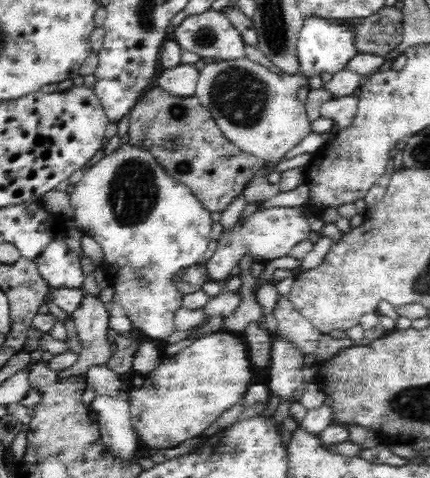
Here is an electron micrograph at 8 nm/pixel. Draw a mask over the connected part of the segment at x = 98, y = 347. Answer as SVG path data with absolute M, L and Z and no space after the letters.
M83 286L79 290L84 292L84 298L71 315L74 318L82 350L71 367L56 372L59 381L87 372L91 366L105 365L114 353L107 341L108 310L91 291L87 291Z

